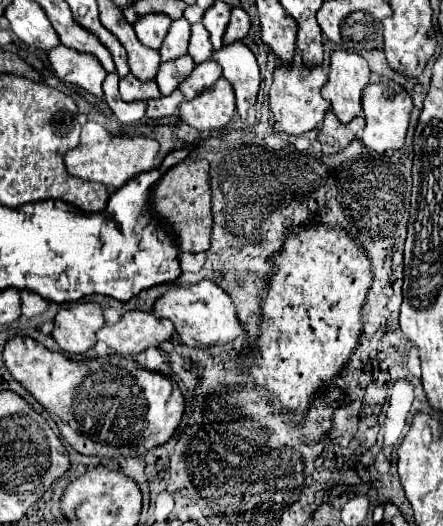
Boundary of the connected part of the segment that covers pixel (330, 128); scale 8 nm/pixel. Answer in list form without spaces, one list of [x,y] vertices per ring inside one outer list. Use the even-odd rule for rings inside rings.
[[[329,110],[325,114],[325,120],[323,120],[323,126],[319,128],[317,132],[317,140],[321,142],[321,150],[325,154],[333,154],[333,152],[339,152],[343,148],[349,146],[349,142],[357,136],[357,132],[363,128],[365,120],[363,118],[355,118],[353,122],[349,124],[343,124],[337,120],[337,116]]]

